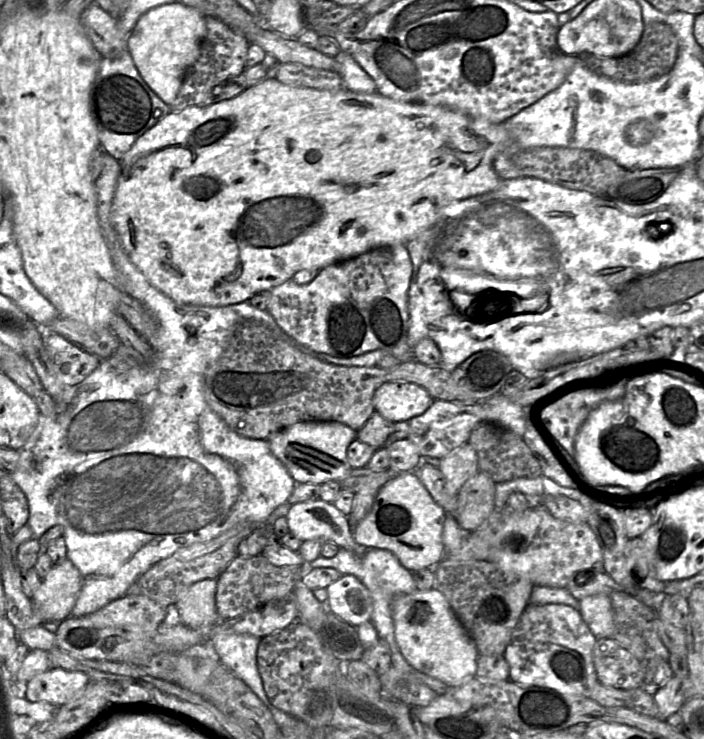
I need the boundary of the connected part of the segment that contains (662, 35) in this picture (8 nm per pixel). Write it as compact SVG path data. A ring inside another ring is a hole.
M661 22L644 24L642 36L630 53L616 58L599 58L579 55L580 60L593 72L612 80L626 83L645 83L667 74L674 66L679 54L679 42L670 26Z

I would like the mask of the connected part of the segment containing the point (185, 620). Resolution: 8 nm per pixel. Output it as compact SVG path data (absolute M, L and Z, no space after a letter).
M204 579L191 585L175 602L180 623L200 629L218 622L216 611L217 579Z

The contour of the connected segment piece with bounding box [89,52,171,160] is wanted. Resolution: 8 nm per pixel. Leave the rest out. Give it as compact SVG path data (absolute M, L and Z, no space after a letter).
M129 52L116 59L103 57L90 89L89 110L102 148L117 160L121 160L140 136L171 112L170 106L143 80Z

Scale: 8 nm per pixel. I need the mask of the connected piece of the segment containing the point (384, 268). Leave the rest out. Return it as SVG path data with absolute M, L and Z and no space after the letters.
M405 245L378 247L319 270L308 284L298 285L293 280L288 280L272 288L266 310L286 335L312 352L349 358L374 350L384 350L400 362L414 361L414 352L408 343L408 291L411 276L412 264Z

